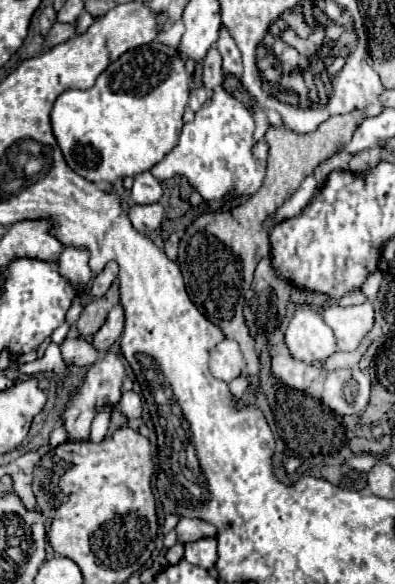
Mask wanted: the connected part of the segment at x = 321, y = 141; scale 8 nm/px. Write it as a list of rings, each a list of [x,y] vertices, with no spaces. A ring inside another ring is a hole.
[[[361,112],[333,116],[323,124],[319,124],[319,128],[309,134],[295,134],[287,128],[271,126],[265,134],[265,142],[269,146],[269,158],[261,188],[253,196],[249,196],[243,204],[231,210],[203,212],[185,230],[185,242],[183,238],[179,242],[179,266],[191,302],[199,308],[201,314],[205,314],[207,320],[211,320],[215,326],[223,330],[225,338],[235,340],[241,346],[247,364],[245,374],[251,374],[253,378],[257,378],[259,374],[259,354],[255,350],[255,340],[251,338],[247,324],[243,322],[243,312],[241,312],[243,308],[239,308],[239,300],[249,290],[257,262],[271,254],[269,236],[273,228],[265,228],[263,222],[269,216],[273,216],[277,208],[283,206],[285,200],[293,196],[293,192],[301,186],[301,182],[309,174],[313,174],[313,170],[321,162],[337,154],[351,140],[361,118],[363,118]]]

